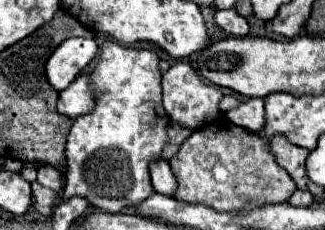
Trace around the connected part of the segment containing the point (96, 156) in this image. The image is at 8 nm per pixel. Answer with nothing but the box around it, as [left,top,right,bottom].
[62,37,168,213]

